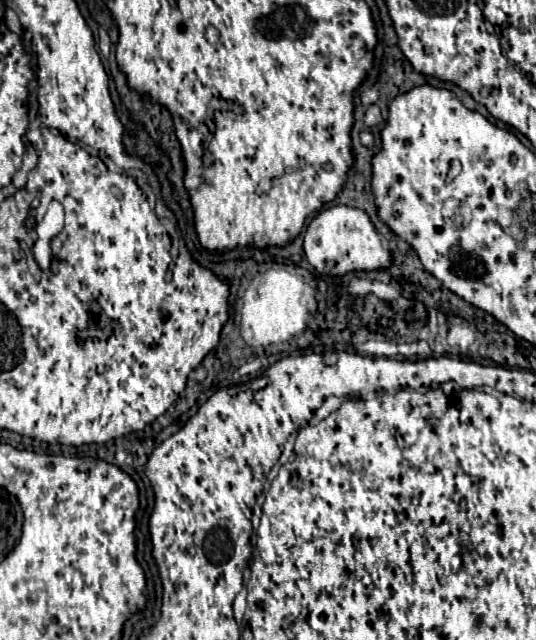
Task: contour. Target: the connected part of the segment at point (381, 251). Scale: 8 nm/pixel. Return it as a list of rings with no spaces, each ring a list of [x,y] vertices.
[[[332,206],[322,210],[304,233],[304,255],[308,262],[324,274],[342,276],[354,270],[378,270],[390,266],[390,252],[382,246],[380,234],[368,220],[366,212],[350,206]]]

